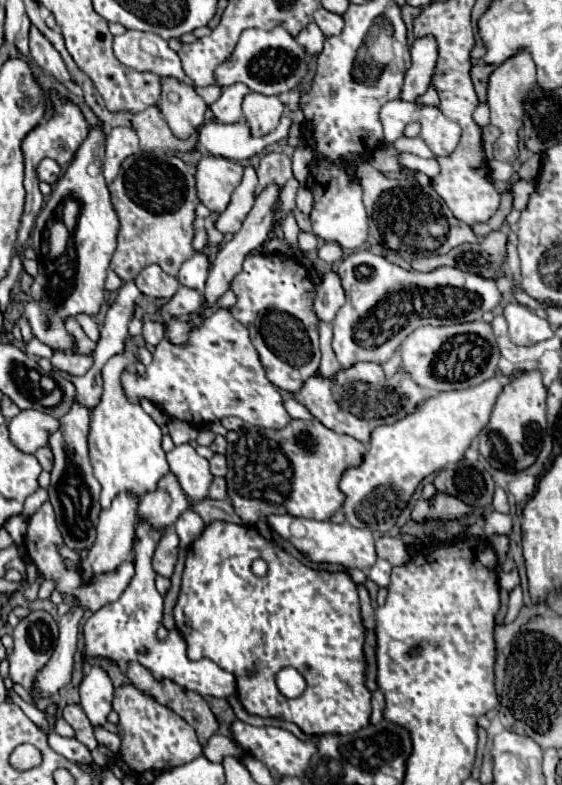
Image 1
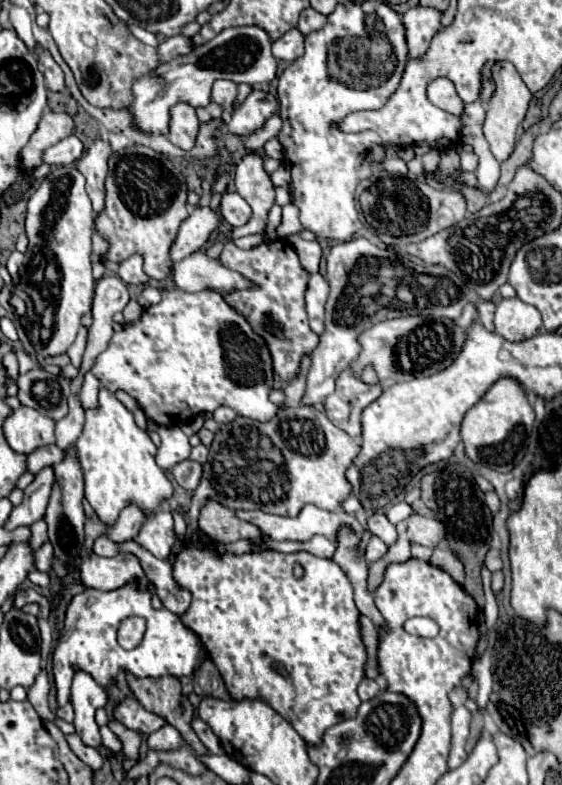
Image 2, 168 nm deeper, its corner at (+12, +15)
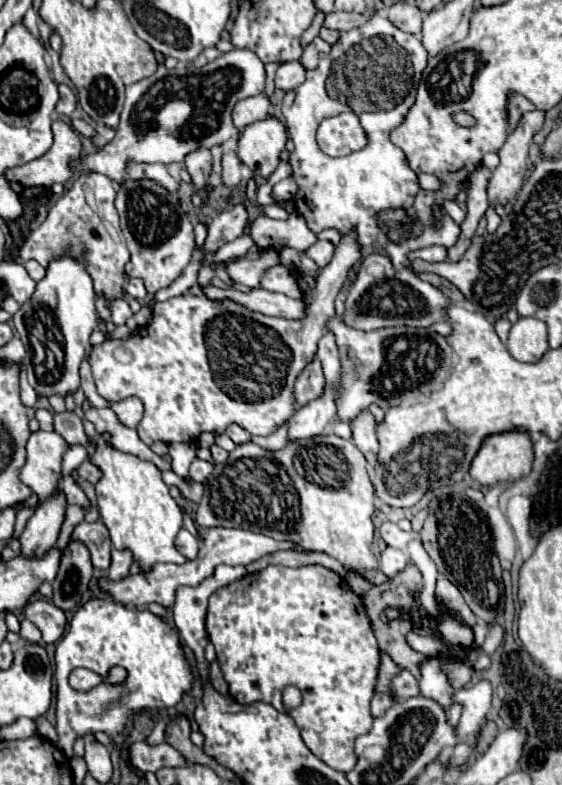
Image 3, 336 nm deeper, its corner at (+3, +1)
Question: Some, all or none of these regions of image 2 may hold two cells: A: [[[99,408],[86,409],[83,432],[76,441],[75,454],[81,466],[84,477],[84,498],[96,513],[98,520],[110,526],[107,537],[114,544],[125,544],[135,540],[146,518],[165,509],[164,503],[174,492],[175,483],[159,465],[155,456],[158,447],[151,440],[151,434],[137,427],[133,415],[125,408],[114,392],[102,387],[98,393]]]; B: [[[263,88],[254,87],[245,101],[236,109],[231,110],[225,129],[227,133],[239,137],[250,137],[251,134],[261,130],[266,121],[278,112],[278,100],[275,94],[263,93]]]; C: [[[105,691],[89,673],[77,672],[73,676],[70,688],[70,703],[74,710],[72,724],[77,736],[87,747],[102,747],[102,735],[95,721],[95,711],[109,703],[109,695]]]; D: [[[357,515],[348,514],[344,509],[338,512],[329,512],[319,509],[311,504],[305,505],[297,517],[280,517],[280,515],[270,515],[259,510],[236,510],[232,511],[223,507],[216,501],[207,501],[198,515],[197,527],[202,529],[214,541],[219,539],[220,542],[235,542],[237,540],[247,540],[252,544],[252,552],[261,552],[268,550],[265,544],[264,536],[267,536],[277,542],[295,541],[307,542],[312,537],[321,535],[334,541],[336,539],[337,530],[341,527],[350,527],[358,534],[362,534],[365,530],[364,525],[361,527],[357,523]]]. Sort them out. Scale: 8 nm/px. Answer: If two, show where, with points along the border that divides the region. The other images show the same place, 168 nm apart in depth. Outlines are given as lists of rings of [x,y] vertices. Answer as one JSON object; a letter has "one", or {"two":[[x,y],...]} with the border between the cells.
{"A":{"two":[[146,517],[137,507],[129,504],[120,512],[114,523],[110,526]]},"B":"one","C":"one","D":{"two":[[234,511],[233,513],[237,517],[254,524],[264,535]]}}

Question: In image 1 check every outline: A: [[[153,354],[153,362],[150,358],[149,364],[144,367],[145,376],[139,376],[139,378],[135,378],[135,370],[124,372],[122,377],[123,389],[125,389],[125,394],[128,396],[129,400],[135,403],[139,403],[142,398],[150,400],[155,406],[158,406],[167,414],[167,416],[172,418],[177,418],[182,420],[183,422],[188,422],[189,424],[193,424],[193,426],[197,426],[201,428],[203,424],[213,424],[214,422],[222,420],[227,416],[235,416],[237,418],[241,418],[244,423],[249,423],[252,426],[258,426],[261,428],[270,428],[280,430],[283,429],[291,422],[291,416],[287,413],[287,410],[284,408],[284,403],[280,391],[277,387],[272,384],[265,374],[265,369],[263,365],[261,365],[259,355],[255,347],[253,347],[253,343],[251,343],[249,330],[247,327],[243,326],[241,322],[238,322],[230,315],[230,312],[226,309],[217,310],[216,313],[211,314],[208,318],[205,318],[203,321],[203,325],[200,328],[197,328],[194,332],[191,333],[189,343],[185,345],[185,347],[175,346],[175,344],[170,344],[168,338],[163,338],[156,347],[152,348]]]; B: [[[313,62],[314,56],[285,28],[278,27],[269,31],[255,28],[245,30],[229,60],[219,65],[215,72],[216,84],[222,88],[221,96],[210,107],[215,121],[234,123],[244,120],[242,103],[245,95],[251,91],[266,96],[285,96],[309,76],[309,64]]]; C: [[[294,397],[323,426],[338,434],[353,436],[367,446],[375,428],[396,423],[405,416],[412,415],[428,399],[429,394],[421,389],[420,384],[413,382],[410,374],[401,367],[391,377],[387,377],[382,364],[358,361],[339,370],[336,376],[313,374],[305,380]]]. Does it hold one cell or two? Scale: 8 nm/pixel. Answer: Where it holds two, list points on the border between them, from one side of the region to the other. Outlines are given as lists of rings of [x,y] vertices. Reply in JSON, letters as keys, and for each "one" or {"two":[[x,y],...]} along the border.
{"A":"one","B":{"two":[[221,87],[240,81],[251,90]]},"C":"one"}

